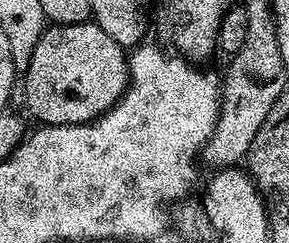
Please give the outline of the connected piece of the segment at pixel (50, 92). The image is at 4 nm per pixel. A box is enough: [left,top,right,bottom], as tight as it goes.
[23,21,129,127]

